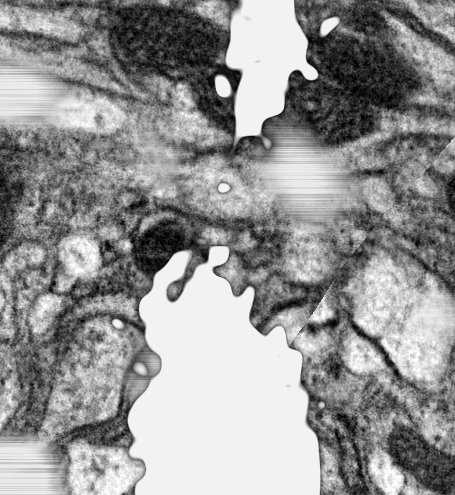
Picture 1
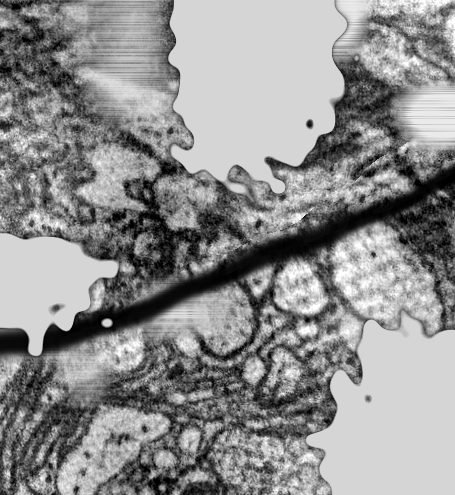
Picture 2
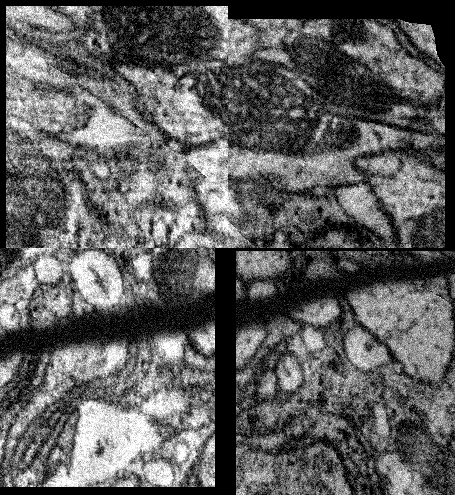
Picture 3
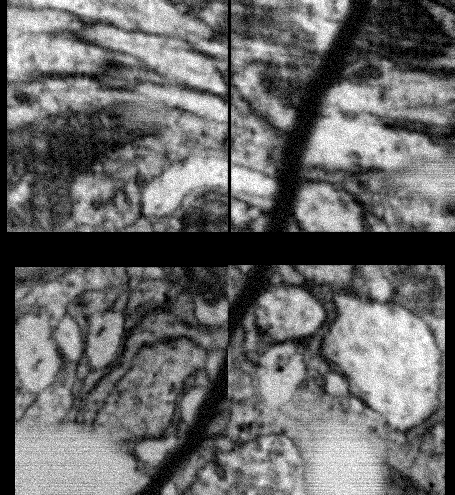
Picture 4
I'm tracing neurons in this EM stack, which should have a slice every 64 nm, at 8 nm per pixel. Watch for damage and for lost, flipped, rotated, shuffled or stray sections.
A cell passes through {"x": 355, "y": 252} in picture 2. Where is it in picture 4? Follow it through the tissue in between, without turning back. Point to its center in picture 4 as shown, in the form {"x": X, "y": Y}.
{"x": 389, "y": 354}

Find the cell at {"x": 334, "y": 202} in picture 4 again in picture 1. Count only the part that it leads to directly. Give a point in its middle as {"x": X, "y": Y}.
{"x": 308, "y": 257}

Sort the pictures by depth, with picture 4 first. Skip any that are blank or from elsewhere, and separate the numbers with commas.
4, 1, 3, 2

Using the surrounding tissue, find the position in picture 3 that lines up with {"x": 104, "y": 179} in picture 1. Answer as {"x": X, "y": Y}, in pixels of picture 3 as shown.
{"x": 138, "y": 196}

